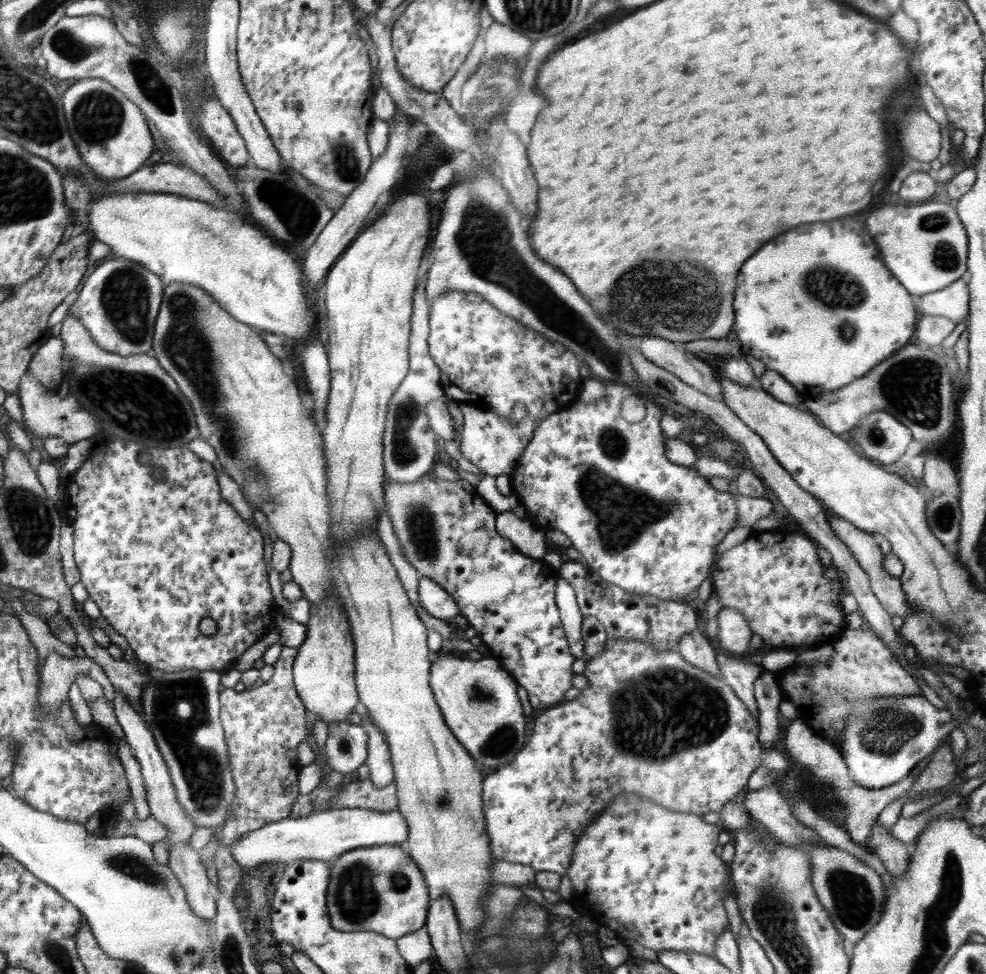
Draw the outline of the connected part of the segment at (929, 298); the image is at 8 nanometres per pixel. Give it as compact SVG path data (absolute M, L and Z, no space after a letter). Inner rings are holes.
M962 280L954 281L950 286L920 297L922 315L940 315L957 325L966 321L969 313L968 285Z

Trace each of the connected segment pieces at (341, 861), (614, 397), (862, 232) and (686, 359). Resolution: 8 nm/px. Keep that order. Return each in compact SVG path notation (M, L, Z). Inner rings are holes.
M375 845L359 847L342 853L336 861L330 861L331 878L326 894L327 910L331 925L342 932L372 931L382 933L386 938L396 940L414 932L426 924L431 901L422 872L403 852L403 846Z
M605 382L603 384L603 396L599 400L592 403L577 400L568 409L553 412L546 419L540 421L532 430L533 436L524 447L519 464L510 474L513 491L518 497L520 505L534 516L534 524L537 527L558 529L566 534L572 542L572 547L582 554L584 562L592 571L597 573L602 581L615 584L629 593L656 596L662 600L687 601L686 596L696 592L711 571L716 546L736 526L738 509L735 499L738 496L733 496L730 492L720 492L720 490L713 488L709 479L700 475L694 467L678 466L666 458L664 454L664 439L666 437L662 433L660 425L664 410L653 401L653 397L646 396L644 404L646 416L641 422L636 424L626 422L622 418L620 403L622 403L624 396L631 396L632 394L637 395L639 392L622 383Z
M850 218L802 224L766 242L742 266L733 306L733 336L740 340L741 352L762 361L766 369L776 370L807 399L818 396L818 390L838 391L878 367L908 344L918 319L913 295L882 262L882 254L864 224L860 228L860 222Z
M644 335L640 338L640 350L655 366L672 372L678 379L711 398L723 401L714 370L679 344L664 337Z

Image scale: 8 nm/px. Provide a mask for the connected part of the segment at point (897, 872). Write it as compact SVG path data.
M878 820L872 823L867 847L884 864L892 877L901 876L905 872L913 851L911 844L896 840L890 833L890 827L882 827Z

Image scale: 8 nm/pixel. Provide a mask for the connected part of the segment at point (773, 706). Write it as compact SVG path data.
M764 670L754 681L754 696L759 710L759 742L764 750L776 748L779 737L780 702L784 699L774 673Z

